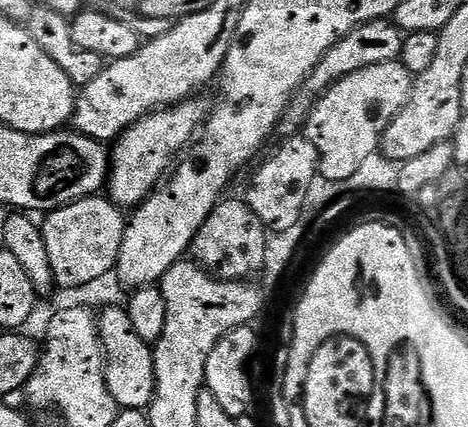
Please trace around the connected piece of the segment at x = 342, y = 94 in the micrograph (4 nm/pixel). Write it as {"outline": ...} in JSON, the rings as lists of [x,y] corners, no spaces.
{"outline":[[[399,61],[367,65],[366,68],[356,69],[350,75],[343,76],[337,83],[331,84],[322,92],[320,98],[314,102],[309,118],[305,121],[303,134],[311,141],[311,145],[315,145],[319,153],[317,170],[326,184],[347,181],[355,177],[357,172],[366,166],[365,162],[373,154],[375,156],[378,154],[385,130],[389,128],[391,121],[395,121],[395,117],[411,97],[414,78],[415,76]]]}

